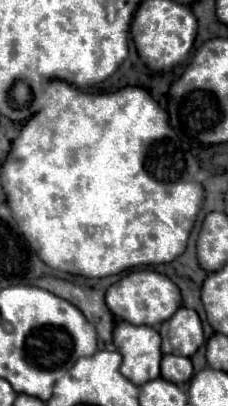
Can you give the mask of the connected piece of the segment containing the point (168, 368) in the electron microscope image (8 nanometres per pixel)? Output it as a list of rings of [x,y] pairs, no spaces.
[[[162,356],[162,378],[184,386],[192,378],[192,362],[186,356]]]

